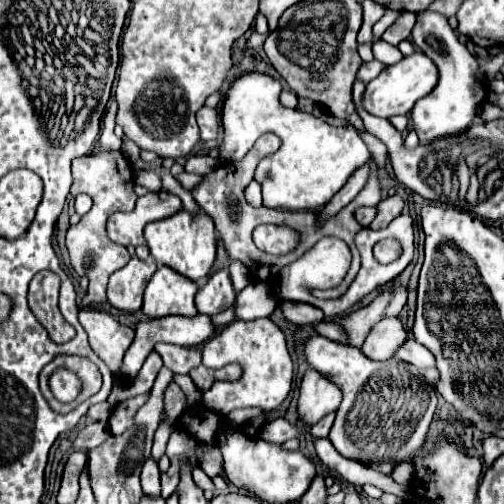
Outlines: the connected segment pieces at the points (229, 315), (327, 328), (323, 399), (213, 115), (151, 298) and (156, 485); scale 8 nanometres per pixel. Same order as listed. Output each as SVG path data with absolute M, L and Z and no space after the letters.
M232 303L232 307L228 307L226 311L222 311L222 313L218 313L218 315L212 317L212 321L214 321L216 327L220 327L220 325L228 325L228 323L232 323L234 319L236 319L236 315L234 315L234 303Z
M320 321L320 323L312 323L312 329L314 329L318 335L326 337L326 339L346 343L346 335L342 335L340 325L338 325L338 323L334 323L334 321Z
M306 371L300 383L300 395L298 395L298 419L312 427L316 425L324 415L338 409L342 401L342 393L330 379L324 375L318 375L318 371Z
M202 107L196 113L196 121L200 127L200 139L202 141L212 141L218 137L220 131L220 113L218 109L210 109L210 107Z
M160 267L144 291L142 313L148 319L160 319L166 315L194 317L198 313L194 305L196 291L198 287L194 281L168 267Z
M148 459L142 469L142 491L150 497L160 497L160 469L158 463Z

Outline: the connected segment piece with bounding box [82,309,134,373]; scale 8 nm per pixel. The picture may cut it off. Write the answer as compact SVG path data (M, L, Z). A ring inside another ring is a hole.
M84 309L82 327L88 333L94 353L110 367L110 371L116 373L122 367L122 357L134 339L134 331L98 309Z

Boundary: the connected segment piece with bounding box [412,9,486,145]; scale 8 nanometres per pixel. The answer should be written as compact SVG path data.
M430 9L416 13L412 41L436 63L440 71L440 81L434 87L434 91L422 97L412 111L412 121L414 121L414 129L418 131L420 143L426 145L432 143L434 139L458 135L466 131L466 127L470 127L476 117L478 105L486 101L486 87L482 87L482 83L474 79L474 71L478 71L476 57L466 49L466 45L458 41L448 19L442 13Z

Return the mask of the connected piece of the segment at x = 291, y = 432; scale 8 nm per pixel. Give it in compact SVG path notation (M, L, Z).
M279 417L272 423L266 423L266 427L259 431L258 438L270 443L276 443L276 445L282 445L288 439L298 437L300 431L302 431L300 427L294 427L284 417Z

